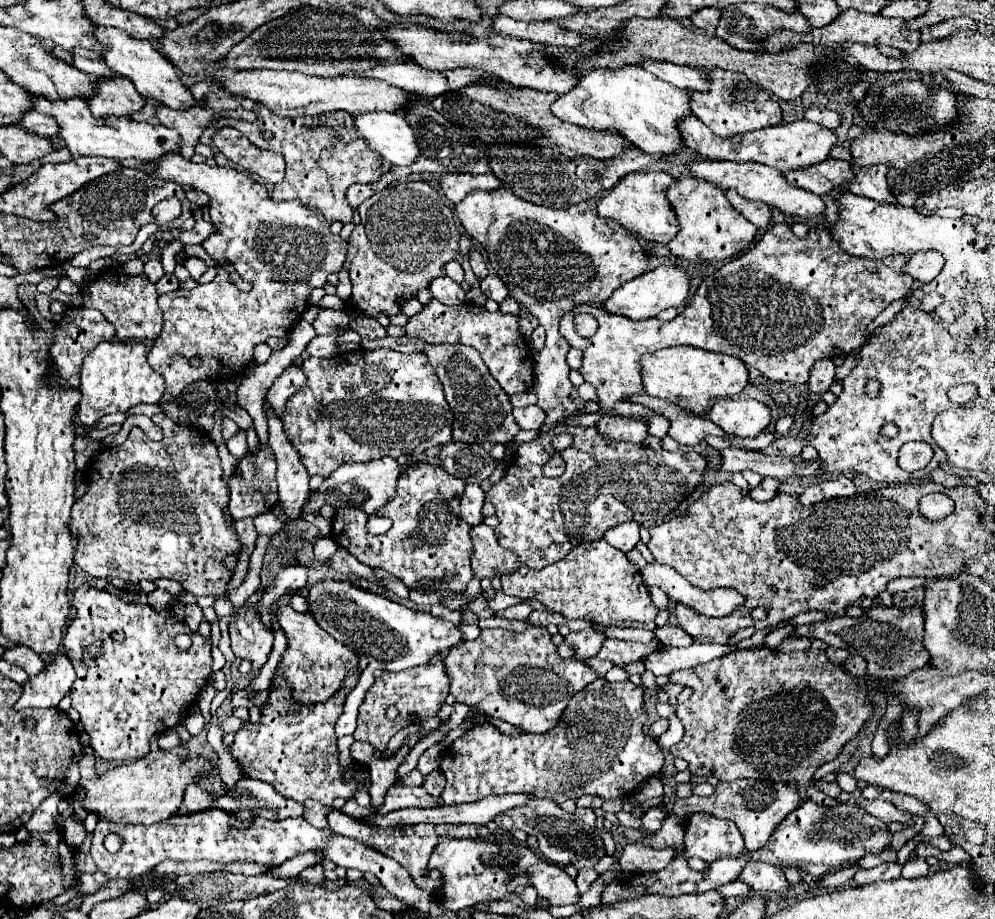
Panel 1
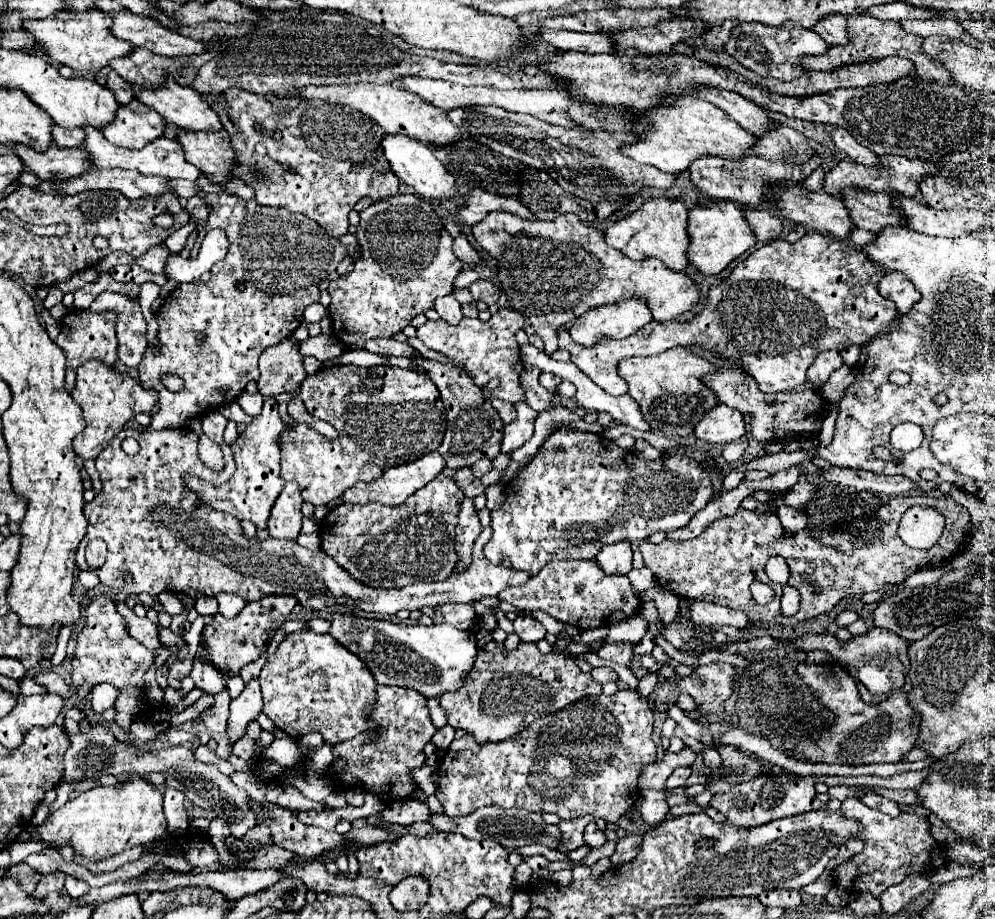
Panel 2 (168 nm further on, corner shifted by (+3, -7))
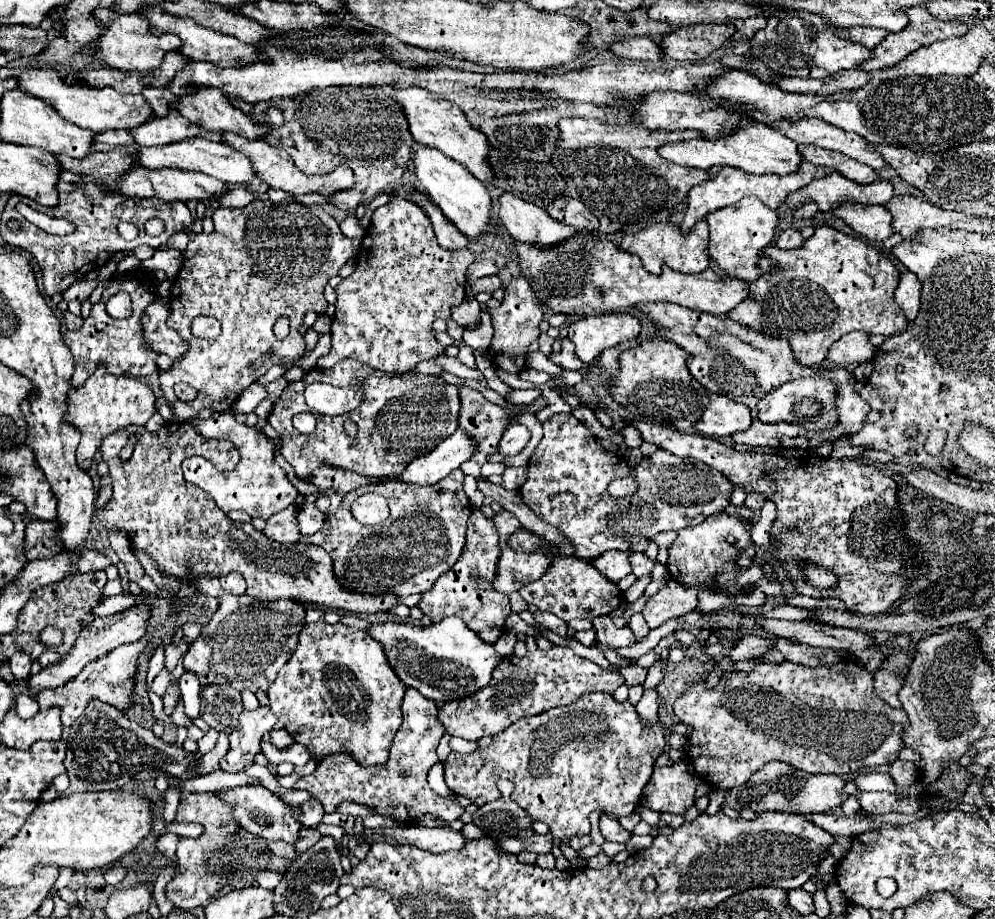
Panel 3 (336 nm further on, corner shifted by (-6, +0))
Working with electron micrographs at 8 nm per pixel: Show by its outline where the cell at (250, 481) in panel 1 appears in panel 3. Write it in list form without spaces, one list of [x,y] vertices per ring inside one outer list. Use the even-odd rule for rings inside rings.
[[[231,411],[213,413],[211,419],[207,419],[207,421],[193,419],[189,423],[193,423],[195,429],[199,429],[199,433],[203,433],[205,437],[227,439],[241,451],[241,461],[237,463],[235,471],[229,471],[229,473],[217,471],[208,460],[201,456],[186,458],[181,464],[184,479],[197,485],[205,493],[209,493],[221,511],[229,513],[235,509],[243,509],[251,517],[269,519],[271,515],[289,507],[299,497],[299,491],[291,485],[285,471],[275,463],[277,443],[273,439],[269,439],[263,431],[259,431],[257,427],[237,423],[235,415]]]

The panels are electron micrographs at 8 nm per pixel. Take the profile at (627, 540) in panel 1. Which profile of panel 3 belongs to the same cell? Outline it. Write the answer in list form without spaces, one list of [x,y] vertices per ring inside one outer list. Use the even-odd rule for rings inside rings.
[[[607,551],[601,557],[597,557],[593,561],[593,565],[599,569],[599,573],[603,573],[607,579],[617,583],[625,575],[631,573],[629,557],[631,557],[631,551],[627,551],[627,553],[623,553],[623,551]]]

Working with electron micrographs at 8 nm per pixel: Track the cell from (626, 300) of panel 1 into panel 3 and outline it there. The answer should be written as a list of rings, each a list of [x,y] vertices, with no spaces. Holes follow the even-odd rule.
[[[609,313],[603,317],[583,317],[569,325],[569,339],[575,343],[575,353],[581,361],[591,363],[603,349],[623,343],[641,333],[641,321],[629,313]]]

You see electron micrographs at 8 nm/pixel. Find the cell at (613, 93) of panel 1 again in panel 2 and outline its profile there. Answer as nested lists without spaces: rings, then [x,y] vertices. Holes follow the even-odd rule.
[[[694,96],[694,100],[682,100],[682,108],[670,108],[670,112],[666,112],[664,108],[654,108],[648,112],[650,112],[650,124],[652,124],[650,132],[646,132],[646,136],[642,136],[642,140],[638,144],[622,146],[622,154],[634,158],[640,164],[650,164],[668,174],[686,172],[690,168],[690,164],[702,156],[720,156],[720,158],[740,160],[740,158],[748,156],[750,148],[756,144],[756,138],[750,132],[746,132],[738,122],[734,122],[724,110],[720,110],[718,106],[704,102],[696,96]]]

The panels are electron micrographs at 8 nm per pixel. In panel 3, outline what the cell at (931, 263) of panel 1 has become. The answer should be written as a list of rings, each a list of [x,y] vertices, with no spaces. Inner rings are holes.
[[[911,271],[901,273],[899,285],[895,289],[895,303],[901,307],[901,311],[909,321],[913,321],[919,313],[919,293],[921,293],[921,283],[917,275]]]

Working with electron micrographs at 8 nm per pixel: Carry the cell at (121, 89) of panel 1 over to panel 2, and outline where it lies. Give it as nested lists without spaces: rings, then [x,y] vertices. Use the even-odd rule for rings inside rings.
[[[134,100],[118,110],[114,124],[102,128],[102,134],[114,146],[138,150],[160,138],[164,134],[164,128],[166,120],[154,108],[148,108],[146,104]]]

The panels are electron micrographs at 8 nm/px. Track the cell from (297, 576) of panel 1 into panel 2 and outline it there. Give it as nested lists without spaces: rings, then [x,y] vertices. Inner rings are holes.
[[[266,596],[266,600],[258,600],[258,604],[246,604],[244,610],[234,618],[224,618],[222,614],[216,614],[210,624],[202,630],[202,644],[210,650],[206,660],[216,666],[222,674],[238,676],[240,668],[256,662],[270,644],[274,632],[288,620],[292,608],[298,604],[292,596]]]

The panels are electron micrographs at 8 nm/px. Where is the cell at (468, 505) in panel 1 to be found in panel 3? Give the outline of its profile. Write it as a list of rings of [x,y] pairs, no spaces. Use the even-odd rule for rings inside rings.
[[[473,509],[467,523],[467,541],[459,561],[435,581],[431,591],[423,593],[423,599],[417,605],[425,615],[431,617],[433,623],[455,615],[461,617],[467,627],[473,629],[479,637],[483,637],[483,641],[495,643],[499,639],[499,635],[505,631],[505,619],[511,613],[511,605],[507,595],[497,593],[491,587],[491,579],[495,577],[495,565],[499,559],[497,541],[499,535],[493,521],[485,517],[479,509]]]

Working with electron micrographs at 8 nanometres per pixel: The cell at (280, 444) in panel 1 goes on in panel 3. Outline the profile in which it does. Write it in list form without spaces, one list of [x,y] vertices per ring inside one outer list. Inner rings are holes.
[[[289,505],[281,513],[269,517],[263,533],[275,541],[285,541],[285,543],[297,541],[301,537],[297,523],[297,505]]]

